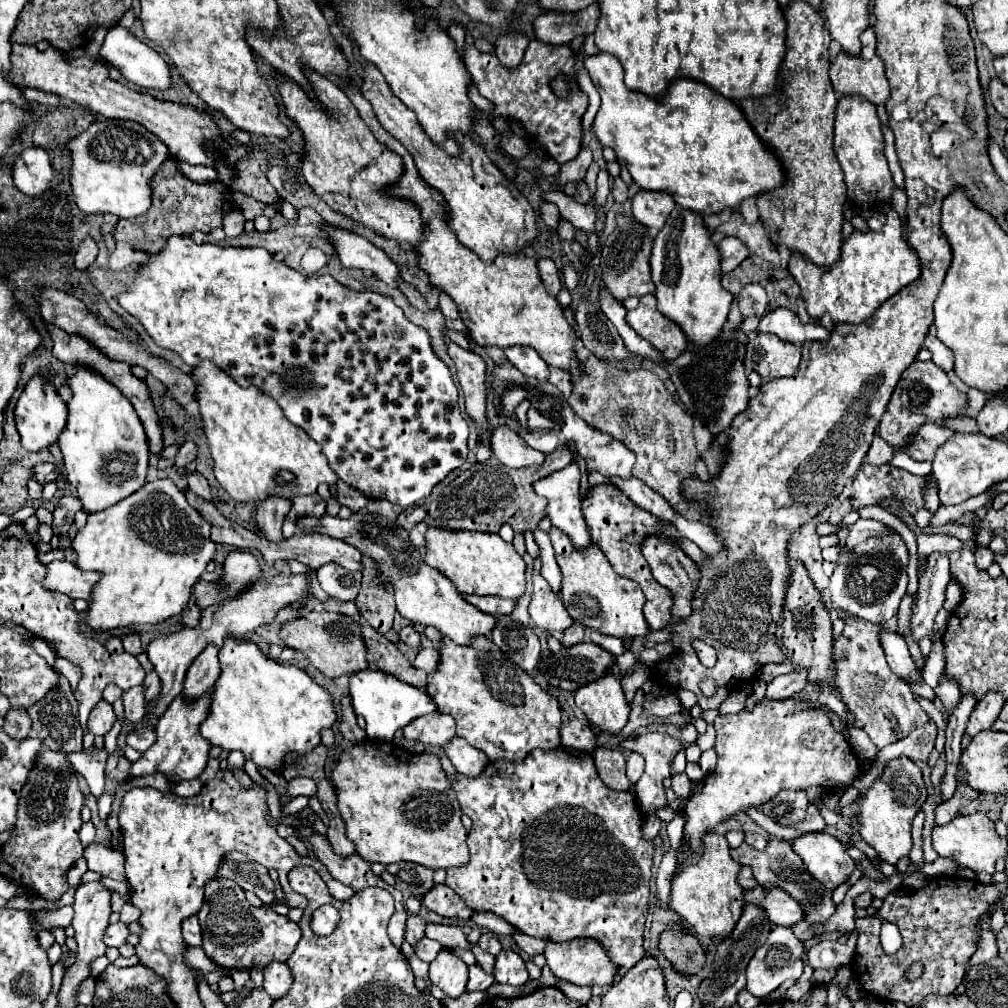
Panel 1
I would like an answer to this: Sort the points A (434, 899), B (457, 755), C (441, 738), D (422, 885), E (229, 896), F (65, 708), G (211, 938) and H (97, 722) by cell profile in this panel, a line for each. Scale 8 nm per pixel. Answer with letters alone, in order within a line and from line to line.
A
B
C
D
E G
F
H

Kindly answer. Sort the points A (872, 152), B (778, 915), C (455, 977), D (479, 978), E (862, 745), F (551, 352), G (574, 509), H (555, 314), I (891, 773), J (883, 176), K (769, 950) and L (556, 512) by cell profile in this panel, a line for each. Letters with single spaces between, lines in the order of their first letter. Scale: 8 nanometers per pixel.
A J
B
C
D
E
F H
G L
I
K

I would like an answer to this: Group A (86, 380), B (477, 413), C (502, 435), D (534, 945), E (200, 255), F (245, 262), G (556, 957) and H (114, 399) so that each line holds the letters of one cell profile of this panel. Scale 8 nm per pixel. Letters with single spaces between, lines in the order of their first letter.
A H
B
C
D
E F
G

